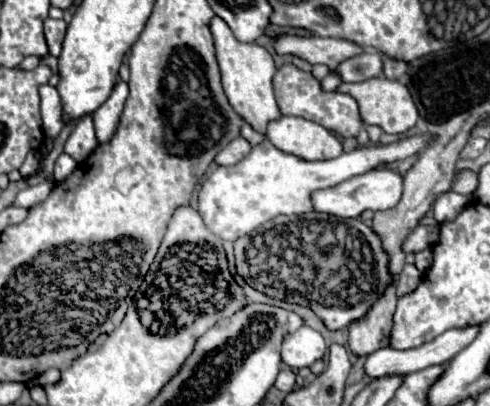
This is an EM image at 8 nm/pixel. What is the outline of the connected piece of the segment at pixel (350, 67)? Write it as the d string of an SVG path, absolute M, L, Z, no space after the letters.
M362 52L362 56L352 56L334 68L342 82L362 82L382 74L382 58L374 52Z

